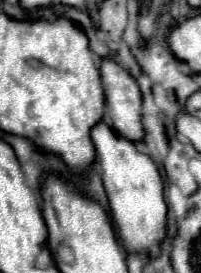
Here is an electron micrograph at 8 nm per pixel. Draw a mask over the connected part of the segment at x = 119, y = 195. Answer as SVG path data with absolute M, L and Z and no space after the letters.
M99 122L91 130L91 138L103 170L103 184L109 196L113 222L119 230L119 240L127 254L149 254L153 246L163 242L167 224L167 204L163 200L159 170L147 154L137 152L133 142L115 134L105 122Z

